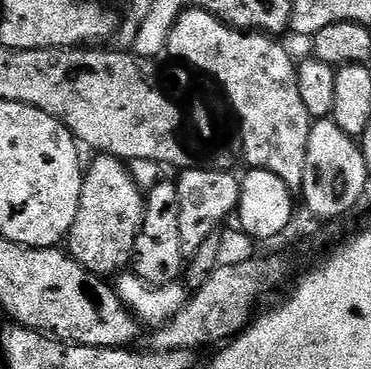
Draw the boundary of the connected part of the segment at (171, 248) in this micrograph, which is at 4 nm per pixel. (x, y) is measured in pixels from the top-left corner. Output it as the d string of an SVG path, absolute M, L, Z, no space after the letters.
M162 178L155 187L148 189L145 217L139 230L139 238L135 242L131 268L139 278L143 278L149 284L176 284L182 279L186 263L187 254L183 250L183 238L179 238L179 190L172 179Z

